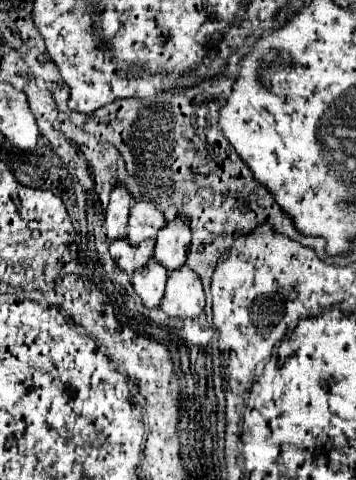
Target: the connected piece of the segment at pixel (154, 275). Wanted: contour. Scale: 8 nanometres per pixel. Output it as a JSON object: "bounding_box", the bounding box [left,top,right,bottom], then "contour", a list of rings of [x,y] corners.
{"bounding_box":[131,258,167,308],"contour":[[[151,258],[151,262],[143,270],[137,270],[133,274],[131,282],[133,282],[133,288],[135,288],[137,296],[143,300],[143,304],[147,308],[157,308],[161,304],[163,294],[165,294],[167,270],[163,270],[163,266],[159,266]]]}

